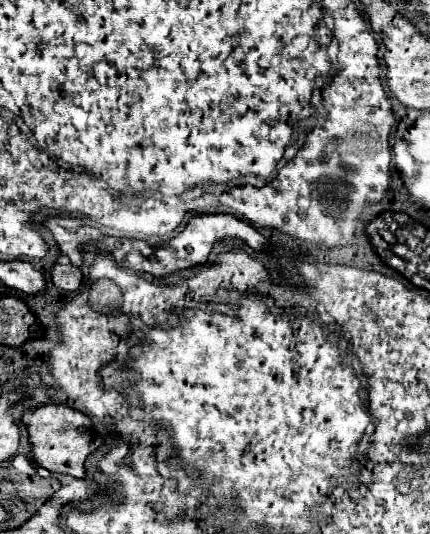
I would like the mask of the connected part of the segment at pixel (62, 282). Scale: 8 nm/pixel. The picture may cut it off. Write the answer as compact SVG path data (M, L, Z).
M59 256L49 274L51 274L53 284L55 284L57 288L61 288L61 290L67 290L67 292L77 290L79 284L81 284L81 278L83 278L81 270L75 268L75 266L67 260L67 256Z

